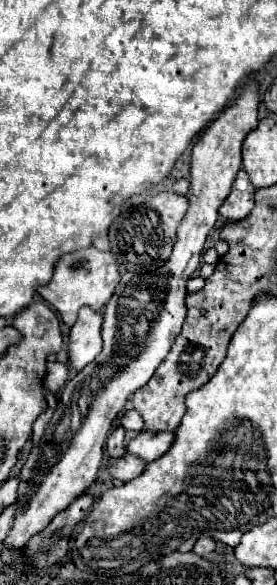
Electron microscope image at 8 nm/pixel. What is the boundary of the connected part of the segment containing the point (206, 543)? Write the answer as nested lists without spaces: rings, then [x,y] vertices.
[[[201,536],[201,538],[195,542],[193,552],[199,554],[199,556],[207,556],[207,554],[215,552],[215,542],[213,542],[209,536]]]

